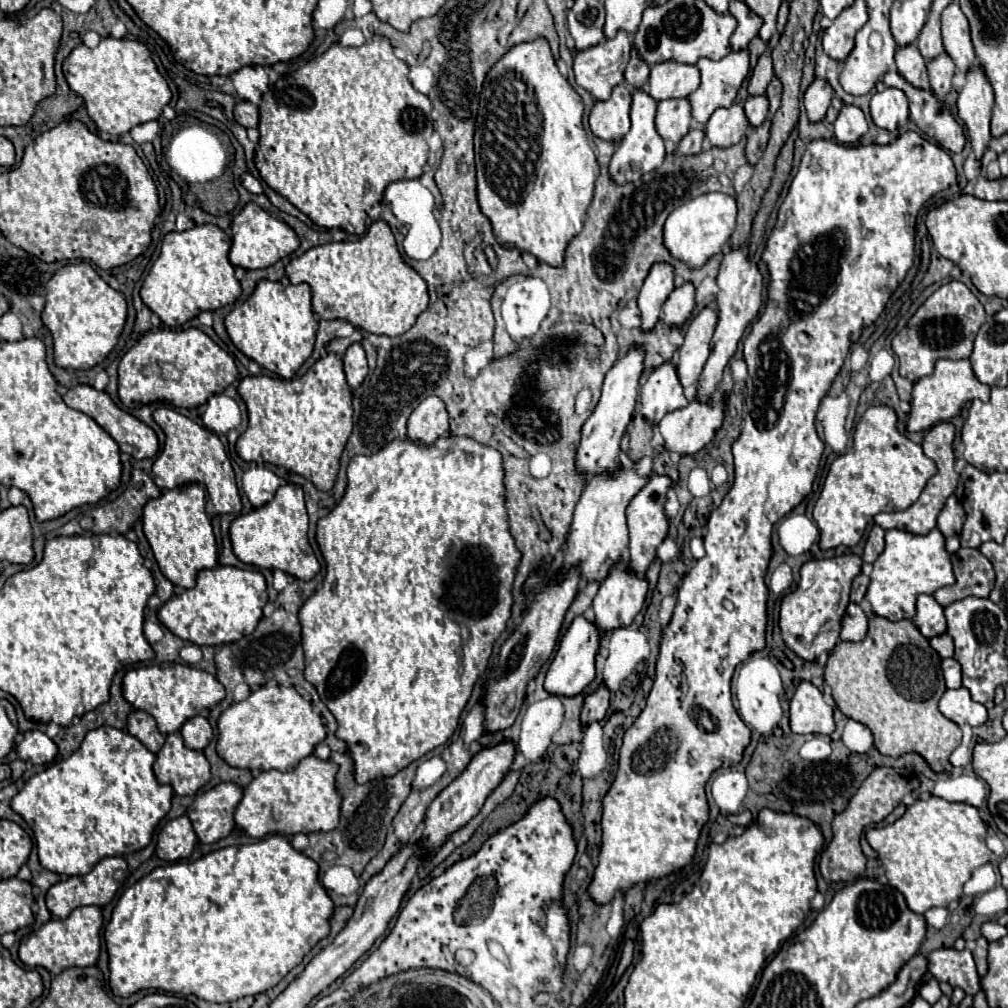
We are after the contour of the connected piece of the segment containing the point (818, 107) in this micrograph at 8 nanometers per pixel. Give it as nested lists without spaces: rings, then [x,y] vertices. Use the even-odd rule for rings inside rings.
[[[815,77],[815,81],[807,87],[805,97],[803,97],[803,105],[807,109],[807,115],[811,121],[821,121],[825,119],[825,111],[831,105],[833,99],[833,87],[829,85],[827,79]]]

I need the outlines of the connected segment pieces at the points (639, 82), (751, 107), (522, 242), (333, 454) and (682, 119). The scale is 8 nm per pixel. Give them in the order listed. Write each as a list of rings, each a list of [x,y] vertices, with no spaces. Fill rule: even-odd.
[[[635,47],[631,49],[631,59],[625,69],[625,79],[633,87],[643,87],[649,79],[649,67],[647,67],[647,63],[643,63],[643,59],[639,59],[639,51],[635,51]]]
[[[751,95],[751,97],[747,97],[743,107],[745,107],[745,115],[747,115],[749,123],[757,127],[767,119],[769,99],[767,99],[767,95]]]
[[[539,37],[517,43],[487,71],[479,95],[473,137],[479,207],[491,221],[493,233],[501,245],[515,245],[519,251],[529,251],[549,265],[561,265],[563,251],[581,231],[585,211],[593,199],[599,165],[581,119],[581,97],[561,75],[547,39]]]
[[[335,353],[319,359],[303,377],[245,377],[237,387],[247,405],[249,427],[237,439],[237,455],[245,461],[285,467],[311,481],[319,491],[329,491],[339,471],[339,459],[351,435],[351,389],[345,381],[343,363]]]
[[[665,99],[657,105],[655,125],[665,141],[673,141],[677,145],[681,137],[689,131],[691,119],[693,117],[689,99]]]

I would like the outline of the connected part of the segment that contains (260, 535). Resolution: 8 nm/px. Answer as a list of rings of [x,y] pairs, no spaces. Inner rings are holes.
[[[287,483],[279,487],[273,501],[233,519],[229,535],[233,553],[247,565],[271,571],[279,569],[301,581],[311,581],[319,573],[319,561],[315,559],[315,553],[307,541],[307,511],[303,489],[299,485]]]

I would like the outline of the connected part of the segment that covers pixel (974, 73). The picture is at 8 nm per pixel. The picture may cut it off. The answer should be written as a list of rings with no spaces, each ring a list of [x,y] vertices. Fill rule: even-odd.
[[[973,65],[971,71],[967,71],[965,87],[959,91],[957,107],[959,107],[959,117],[967,127],[975,157],[983,155],[991,139],[989,121],[991,121],[993,99],[995,95],[991,91],[991,83],[987,83],[987,75],[979,71],[979,65]]]

